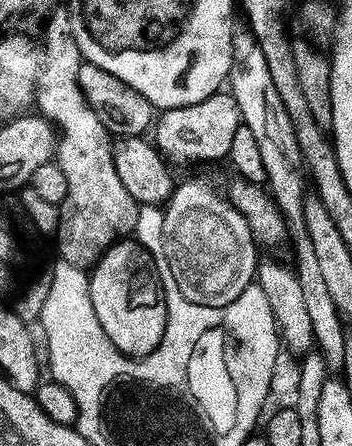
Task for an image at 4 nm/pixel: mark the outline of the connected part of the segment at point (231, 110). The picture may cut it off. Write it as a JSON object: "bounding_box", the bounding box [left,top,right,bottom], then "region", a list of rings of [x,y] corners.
{"bounding_box":[153,93,240,163],"region":[[[216,93],[205,97],[205,101],[197,101],[197,105],[163,111],[153,123],[153,142],[167,161],[188,159],[191,163],[201,163],[205,159],[226,160],[233,133],[237,133],[240,125],[235,98],[230,93]]]}

